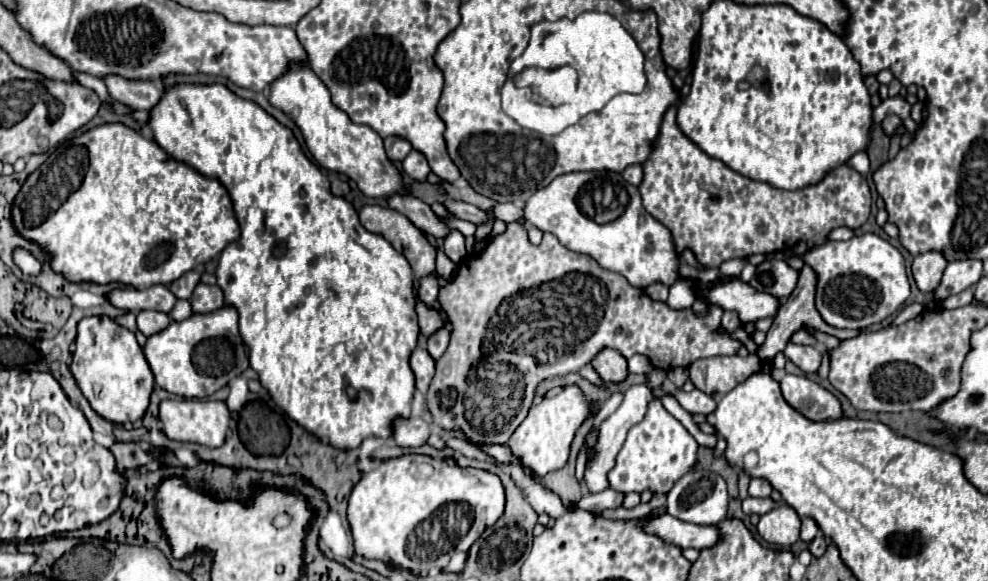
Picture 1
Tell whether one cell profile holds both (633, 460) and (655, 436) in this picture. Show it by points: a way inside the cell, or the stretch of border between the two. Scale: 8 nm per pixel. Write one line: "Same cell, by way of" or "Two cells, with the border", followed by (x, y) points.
Same cell, by way of (641, 460), (648, 453)

